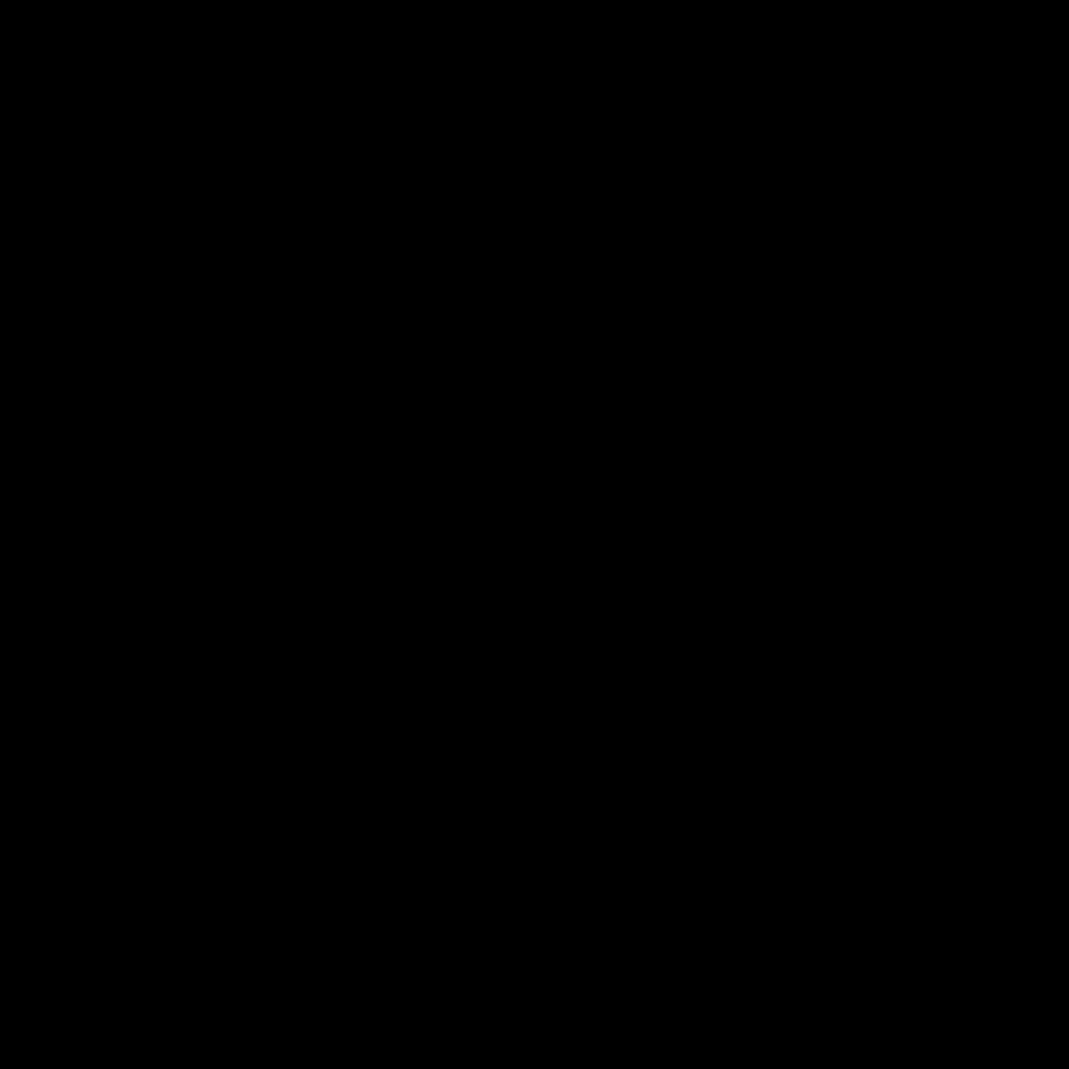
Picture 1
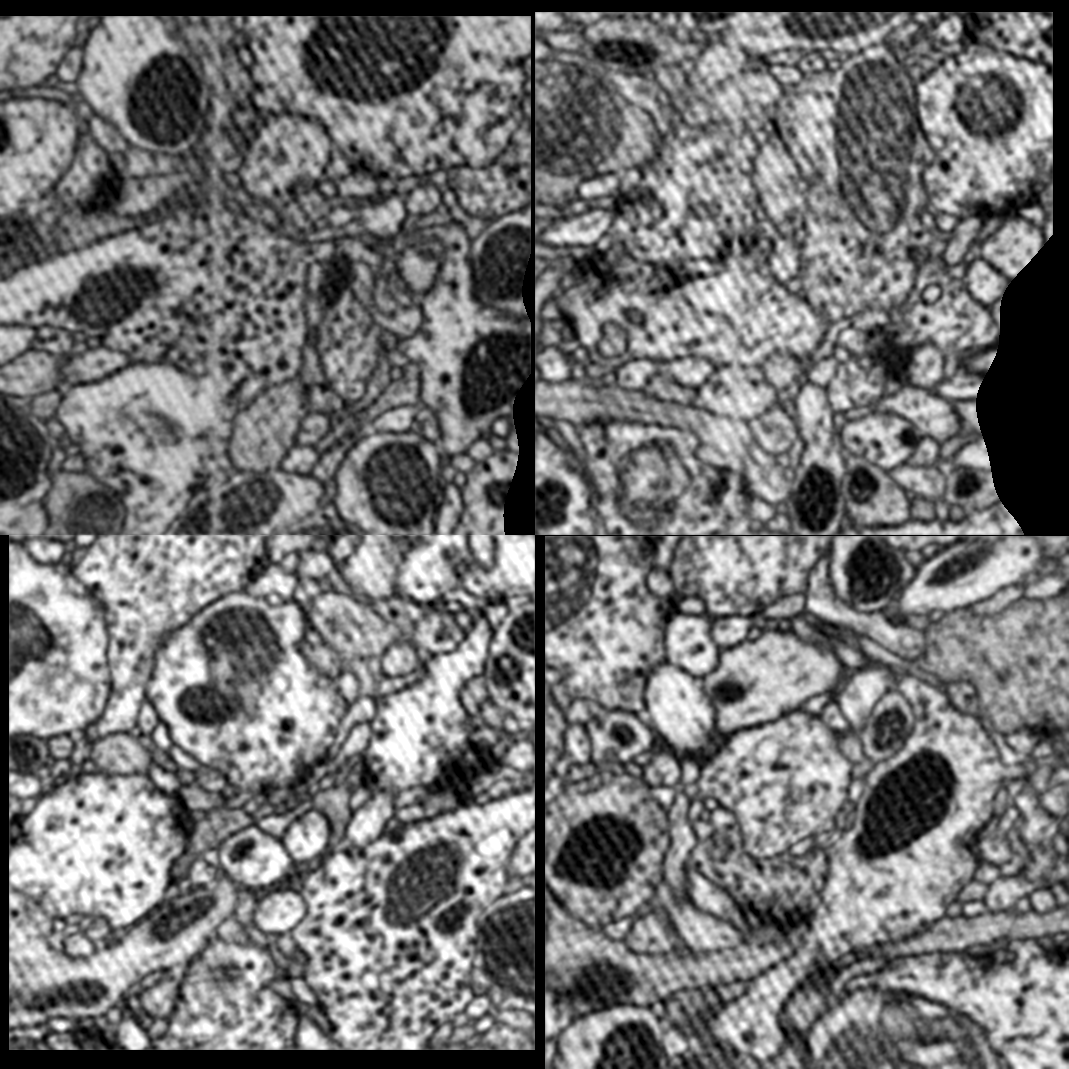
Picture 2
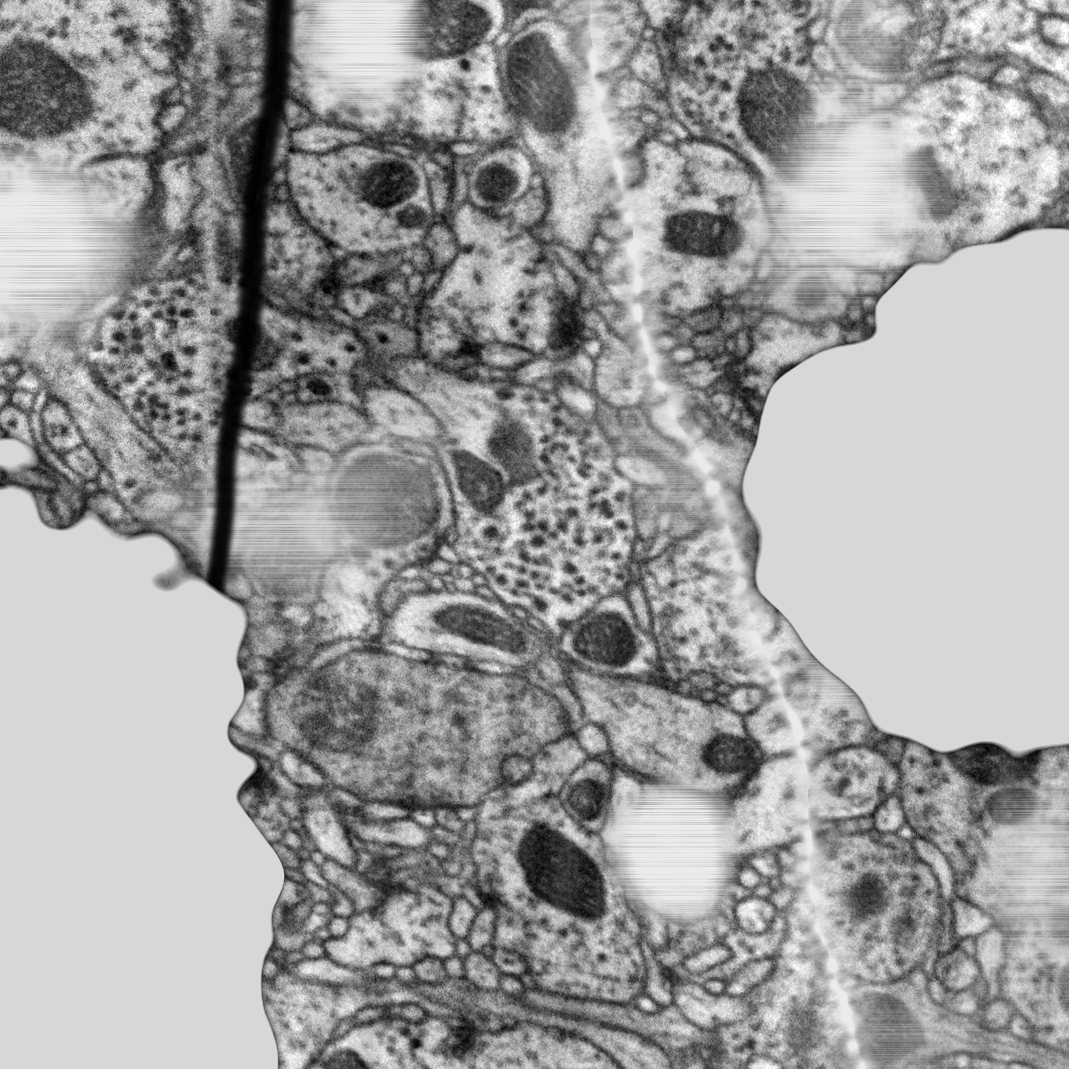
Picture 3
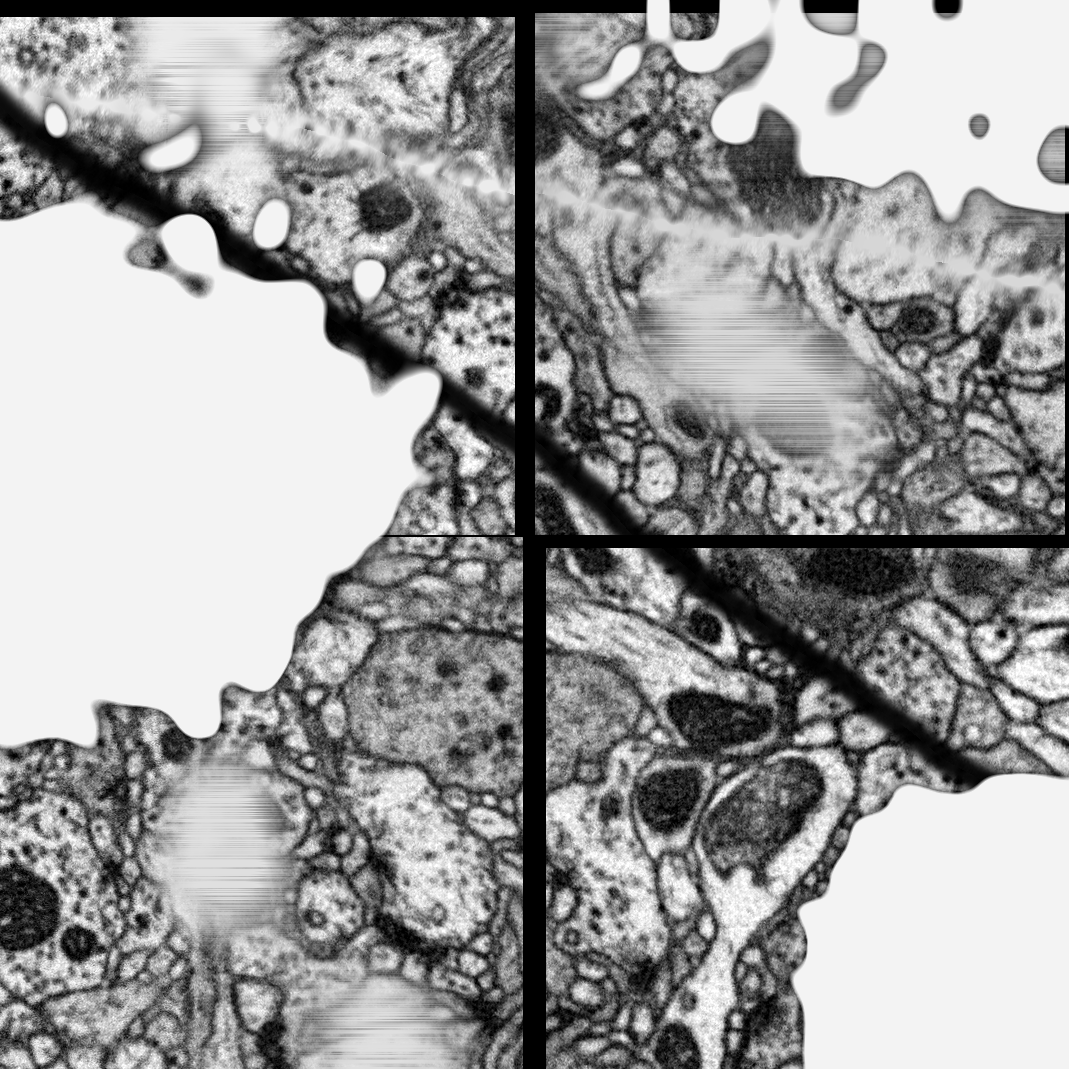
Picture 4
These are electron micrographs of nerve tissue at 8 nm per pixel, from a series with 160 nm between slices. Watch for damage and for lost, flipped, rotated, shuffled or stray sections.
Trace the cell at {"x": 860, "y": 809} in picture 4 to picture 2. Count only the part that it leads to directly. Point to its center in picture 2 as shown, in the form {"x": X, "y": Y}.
{"x": 615, "y": 735}

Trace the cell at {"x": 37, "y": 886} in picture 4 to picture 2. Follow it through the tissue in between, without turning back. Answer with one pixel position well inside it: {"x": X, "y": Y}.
{"x": 957, "y": 323}

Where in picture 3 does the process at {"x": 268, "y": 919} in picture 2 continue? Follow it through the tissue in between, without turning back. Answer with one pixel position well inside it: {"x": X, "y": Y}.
{"x": 646, "y": 471}

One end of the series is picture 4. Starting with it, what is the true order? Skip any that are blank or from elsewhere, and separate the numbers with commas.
4, 3, 2

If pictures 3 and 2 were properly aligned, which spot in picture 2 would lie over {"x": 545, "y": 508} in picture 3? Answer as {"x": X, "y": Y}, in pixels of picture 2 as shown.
{"x": 387, "y": 954}

